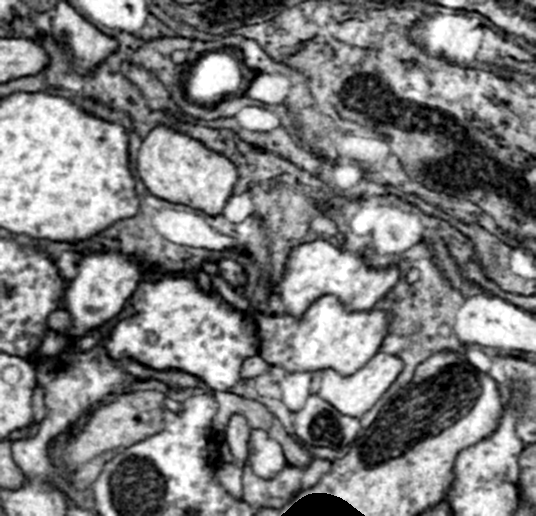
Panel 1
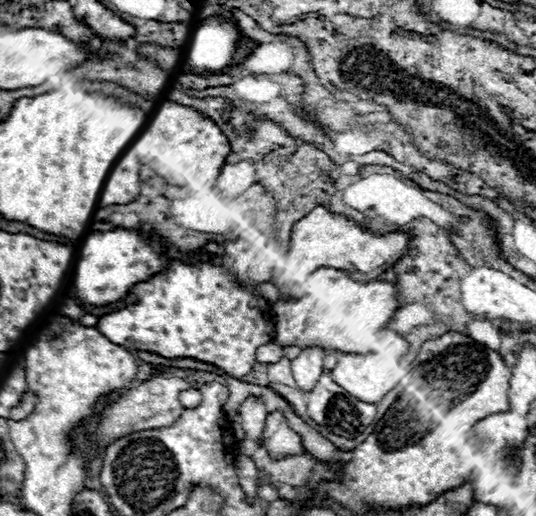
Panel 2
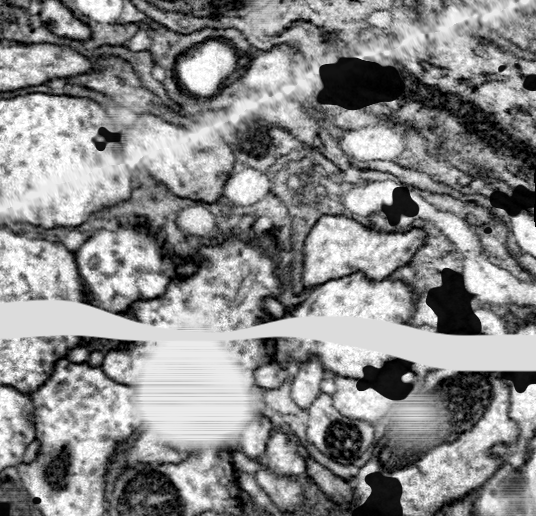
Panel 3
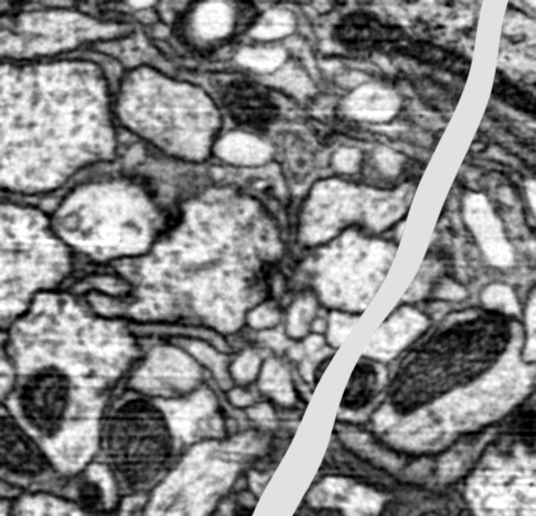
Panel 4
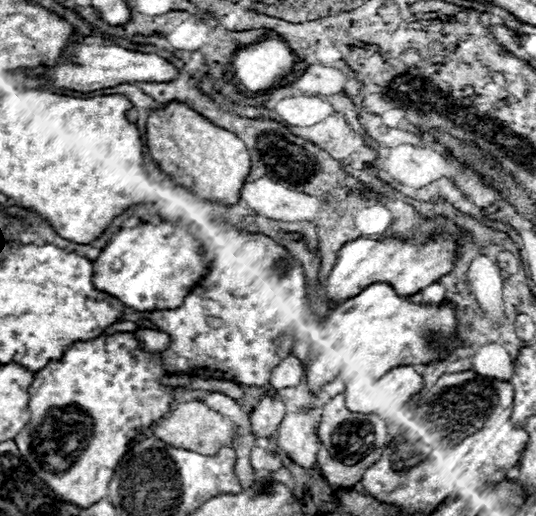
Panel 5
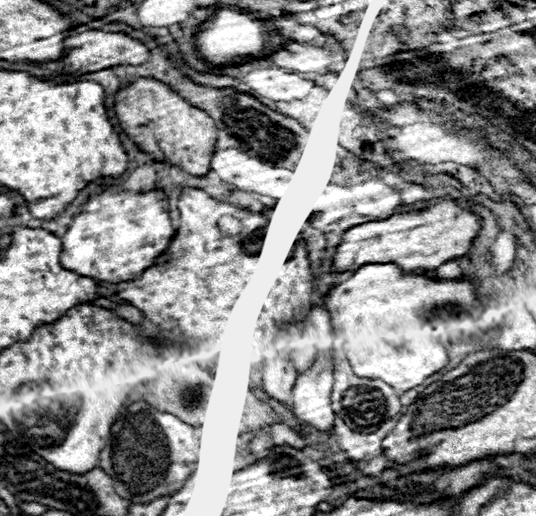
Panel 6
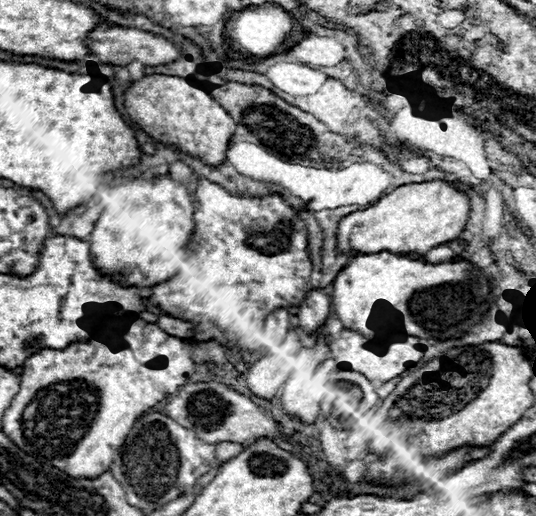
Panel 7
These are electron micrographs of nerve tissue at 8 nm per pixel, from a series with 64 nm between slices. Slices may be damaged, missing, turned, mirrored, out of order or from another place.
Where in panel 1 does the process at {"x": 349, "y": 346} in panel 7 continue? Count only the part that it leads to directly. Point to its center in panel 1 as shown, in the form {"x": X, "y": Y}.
{"x": 354, "y": 397}

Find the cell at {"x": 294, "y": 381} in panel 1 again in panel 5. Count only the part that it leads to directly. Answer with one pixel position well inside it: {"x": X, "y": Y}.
{"x": 326, "y": 366}

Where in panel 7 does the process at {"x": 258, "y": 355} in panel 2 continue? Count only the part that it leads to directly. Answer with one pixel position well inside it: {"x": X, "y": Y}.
{"x": 277, "y": 326}

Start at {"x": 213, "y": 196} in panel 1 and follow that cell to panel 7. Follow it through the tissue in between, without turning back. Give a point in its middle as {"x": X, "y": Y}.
{"x": 175, "y": 112}

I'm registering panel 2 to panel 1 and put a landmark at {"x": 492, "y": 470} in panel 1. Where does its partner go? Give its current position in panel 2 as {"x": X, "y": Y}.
{"x": 499, "y": 448}

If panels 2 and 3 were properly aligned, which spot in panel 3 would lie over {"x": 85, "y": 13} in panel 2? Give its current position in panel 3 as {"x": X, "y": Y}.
{"x": 47, "y": 24}

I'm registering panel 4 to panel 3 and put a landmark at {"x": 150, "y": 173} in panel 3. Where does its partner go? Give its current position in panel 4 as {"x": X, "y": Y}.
{"x": 139, "y": 142}

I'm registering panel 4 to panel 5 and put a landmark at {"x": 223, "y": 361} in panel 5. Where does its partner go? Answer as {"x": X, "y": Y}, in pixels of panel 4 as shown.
{"x": 198, "y": 304}

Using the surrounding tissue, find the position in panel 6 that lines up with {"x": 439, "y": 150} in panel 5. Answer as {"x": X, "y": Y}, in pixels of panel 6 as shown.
{"x": 441, "y": 131}

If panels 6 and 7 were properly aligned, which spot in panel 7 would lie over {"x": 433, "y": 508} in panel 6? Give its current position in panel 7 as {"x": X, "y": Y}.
{"x": 417, "y": 510}

